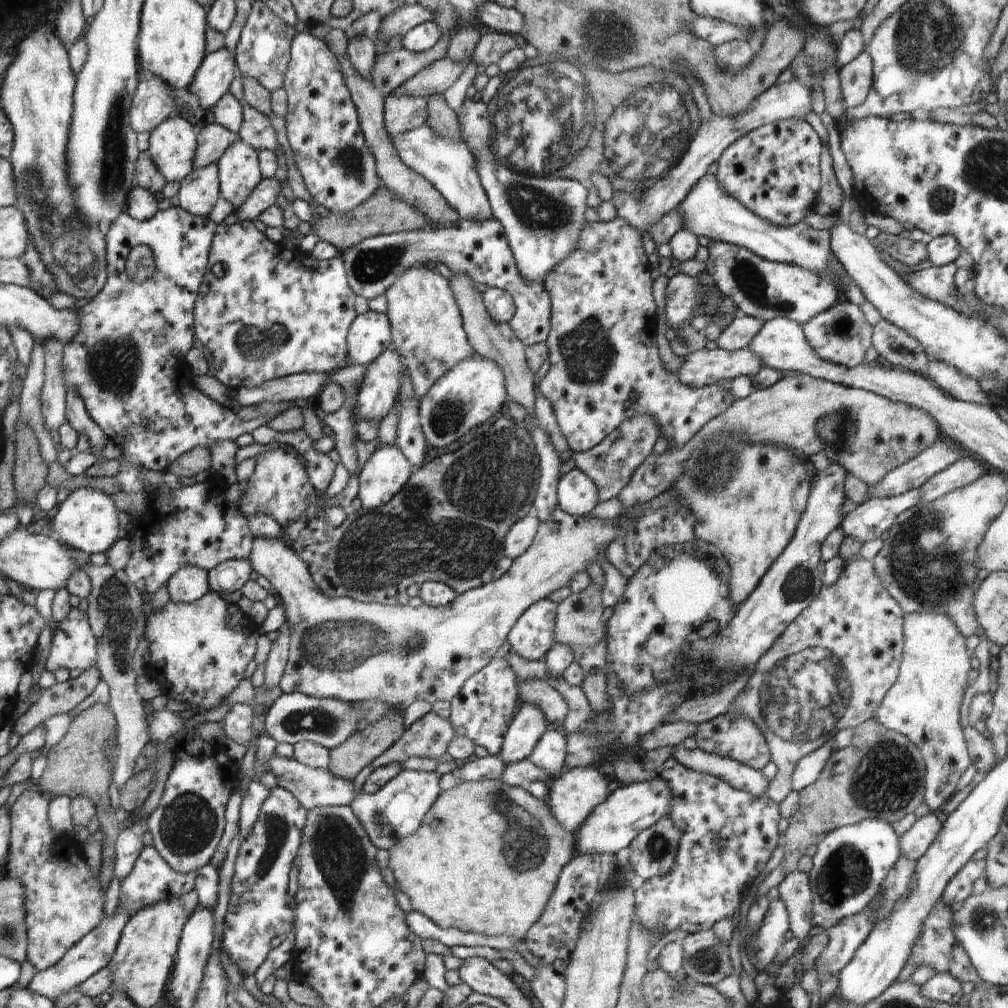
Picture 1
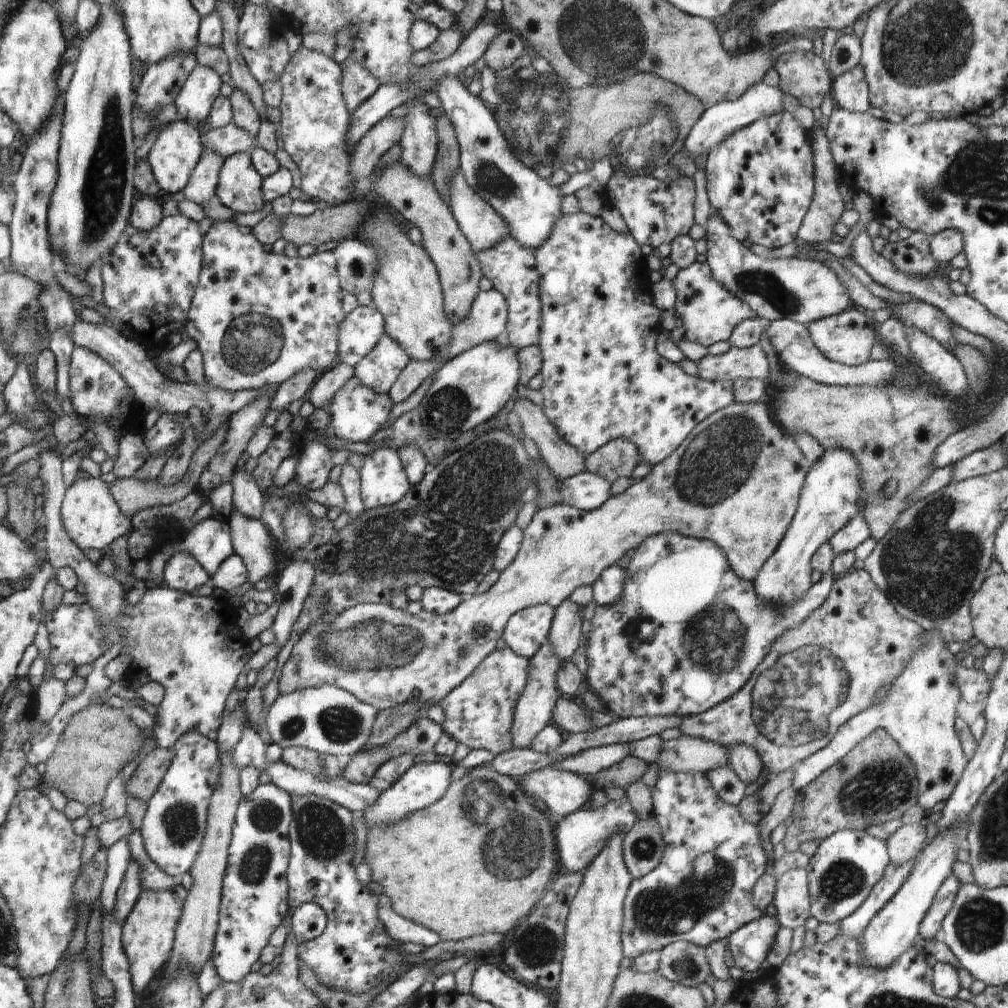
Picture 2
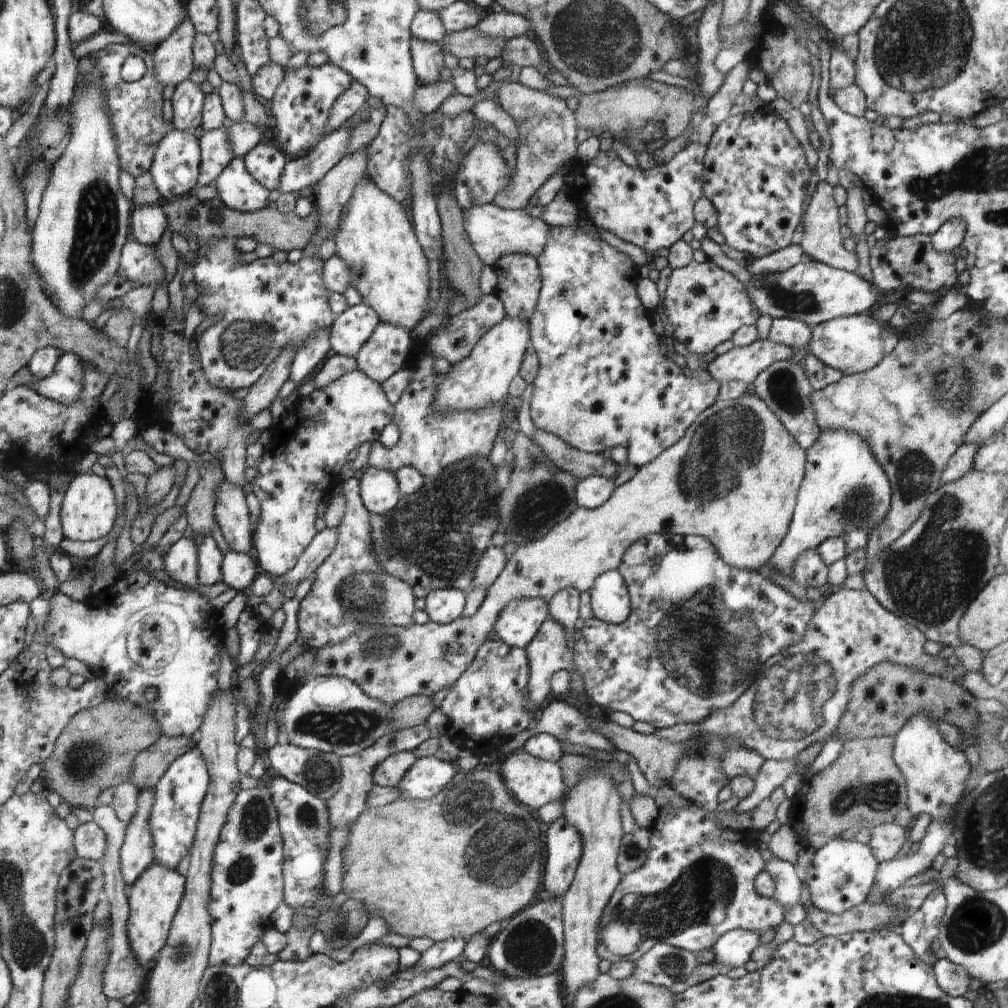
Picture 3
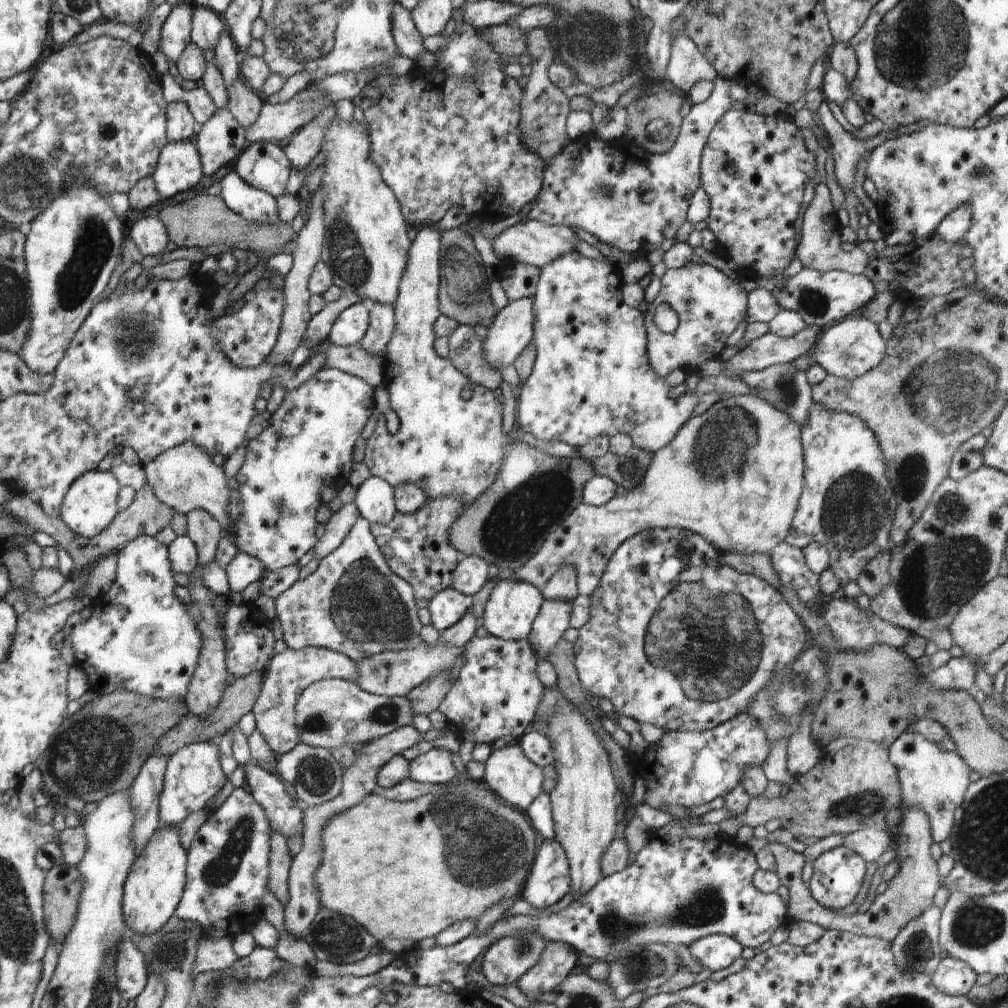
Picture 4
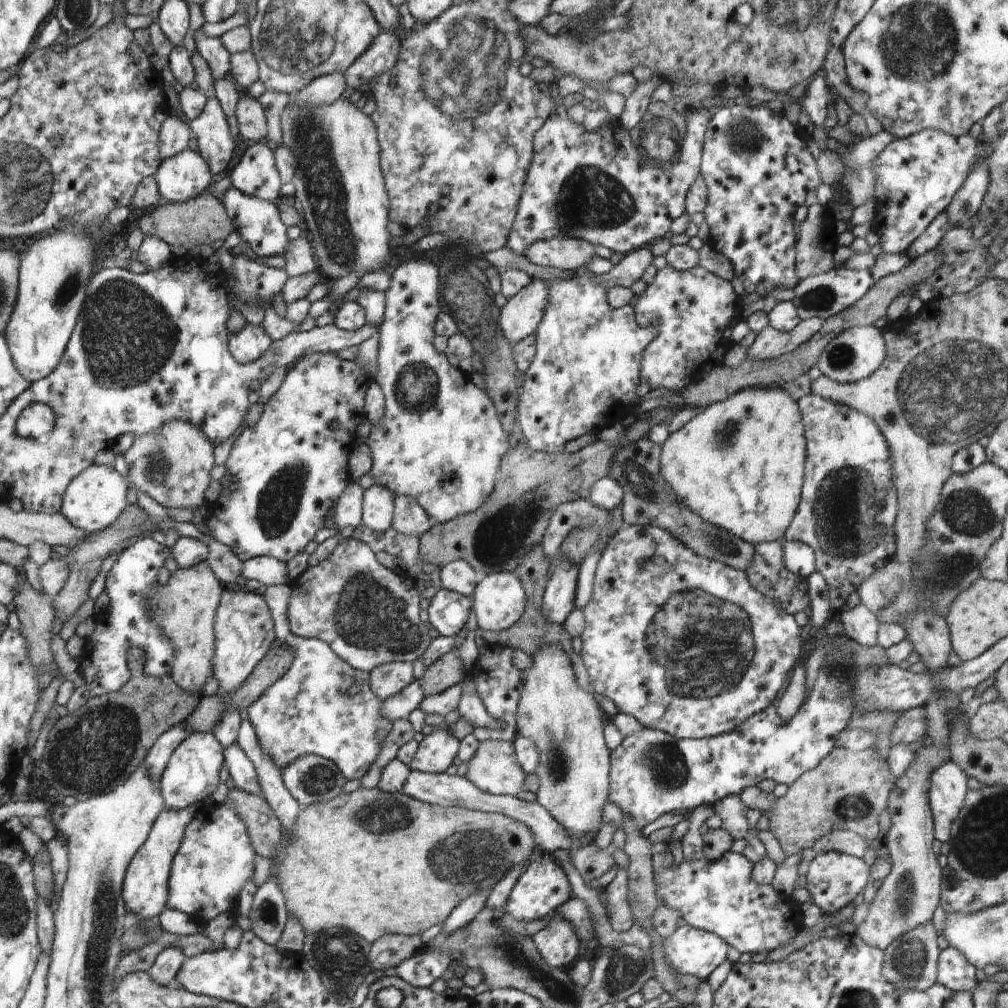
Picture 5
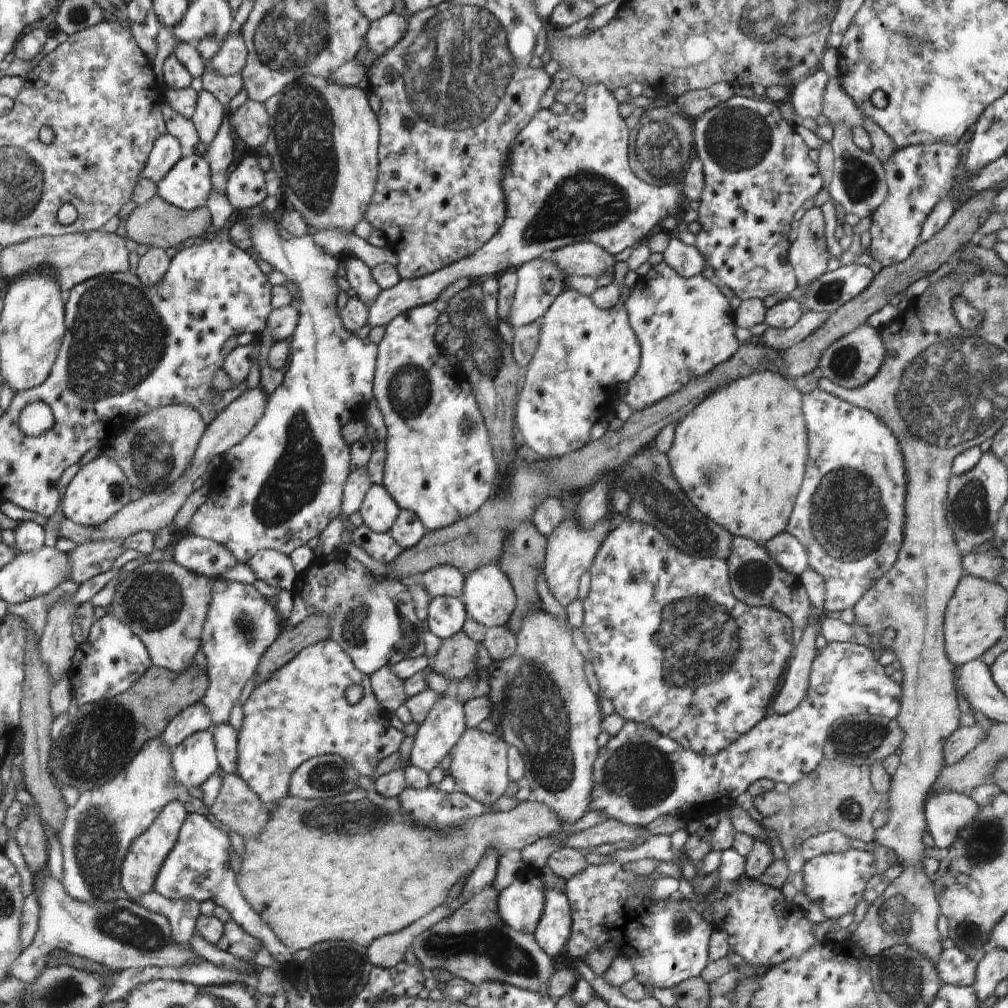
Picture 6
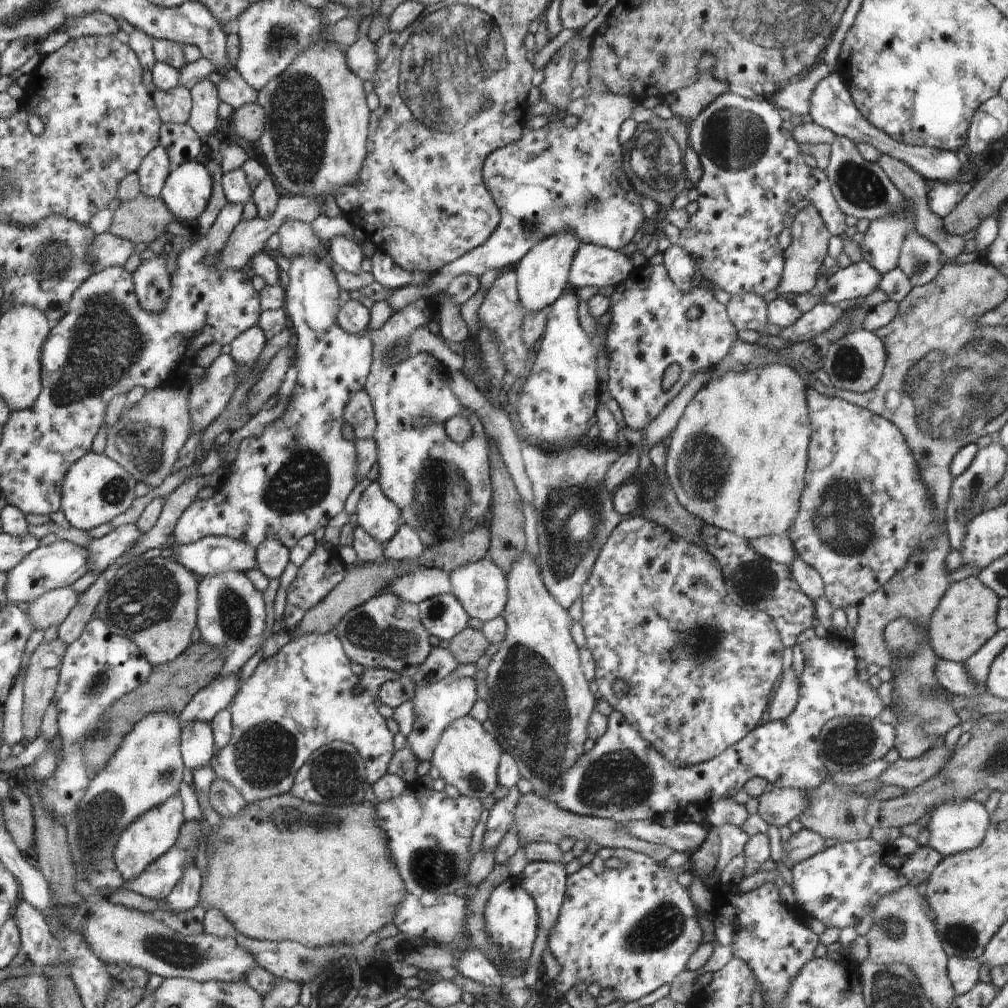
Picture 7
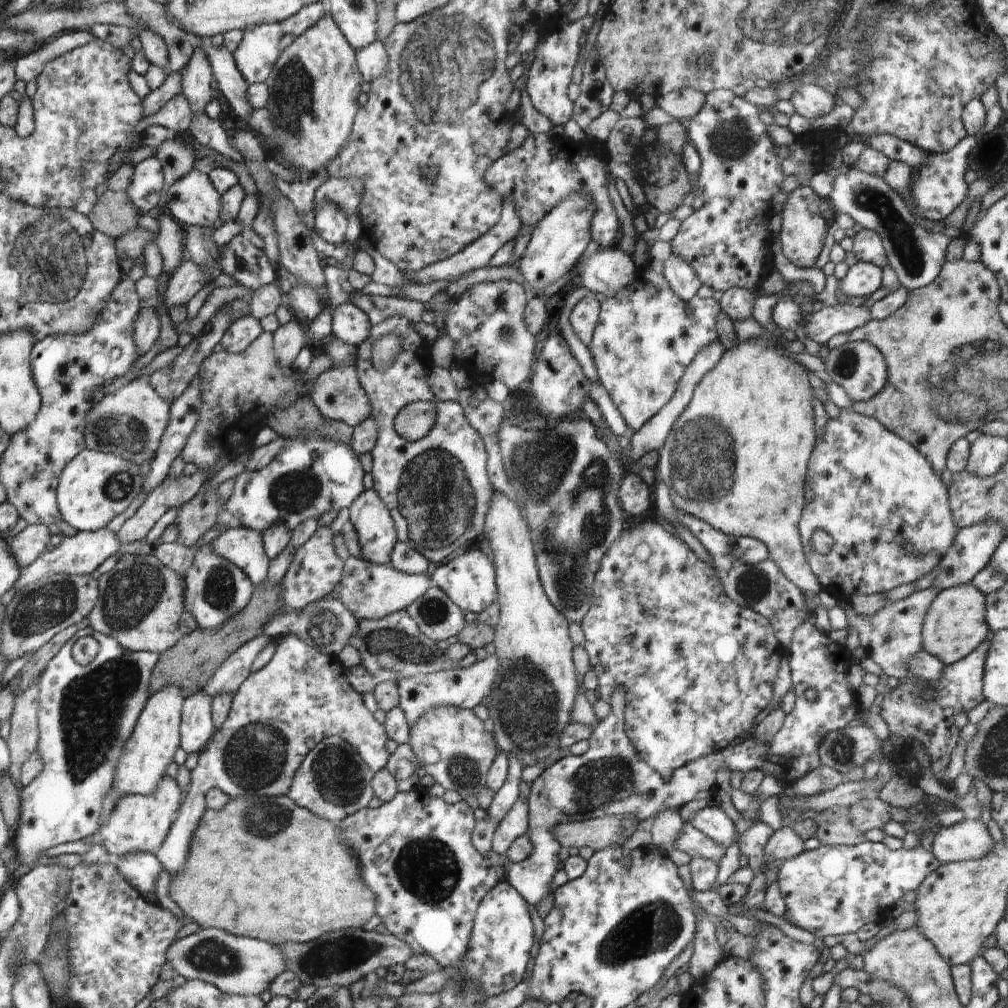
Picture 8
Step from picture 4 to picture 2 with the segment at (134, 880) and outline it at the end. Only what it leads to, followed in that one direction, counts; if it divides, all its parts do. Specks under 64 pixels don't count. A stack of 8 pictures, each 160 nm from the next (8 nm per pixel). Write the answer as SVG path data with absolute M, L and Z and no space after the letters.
M182 885L159 891L144 889L139 894L137 904L133 906L129 917L122 923L121 940L129 962L132 988L136 996L142 996L144 988L150 984L158 968L162 968L169 961L170 948L173 948L173 942L176 940L177 924L188 900L188 894L189 891Z

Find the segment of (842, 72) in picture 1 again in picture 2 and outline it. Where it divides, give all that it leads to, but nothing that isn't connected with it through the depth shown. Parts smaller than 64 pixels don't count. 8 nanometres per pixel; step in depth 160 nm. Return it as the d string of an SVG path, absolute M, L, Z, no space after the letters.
M860 64L833 78L830 92L835 106L855 113L866 113L870 108L868 83Z

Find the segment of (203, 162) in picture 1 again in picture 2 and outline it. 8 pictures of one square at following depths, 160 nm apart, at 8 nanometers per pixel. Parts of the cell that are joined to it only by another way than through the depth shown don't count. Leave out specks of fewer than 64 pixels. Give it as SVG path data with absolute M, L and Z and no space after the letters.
M229 122L219 129L206 127L204 131L206 146L217 150L224 158L238 153L250 153L256 140L242 127Z

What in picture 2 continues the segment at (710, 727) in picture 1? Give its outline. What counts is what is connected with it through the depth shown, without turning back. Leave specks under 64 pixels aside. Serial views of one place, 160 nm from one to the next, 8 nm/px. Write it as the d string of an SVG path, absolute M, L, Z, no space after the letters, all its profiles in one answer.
M738 745L726 748L731 769L746 786L761 776L764 764L754 747Z

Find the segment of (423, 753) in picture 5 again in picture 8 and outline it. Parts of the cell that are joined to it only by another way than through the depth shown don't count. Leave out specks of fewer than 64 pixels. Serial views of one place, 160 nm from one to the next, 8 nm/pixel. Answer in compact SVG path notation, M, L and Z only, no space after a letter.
M496 653L476 661L471 666L440 671L437 673L418 673L408 678L398 677L397 687L400 691L399 707L405 711L405 717L411 727L427 710L437 706L455 706L461 709L473 709L476 705L485 703L493 682L497 678L497 670L501 660Z

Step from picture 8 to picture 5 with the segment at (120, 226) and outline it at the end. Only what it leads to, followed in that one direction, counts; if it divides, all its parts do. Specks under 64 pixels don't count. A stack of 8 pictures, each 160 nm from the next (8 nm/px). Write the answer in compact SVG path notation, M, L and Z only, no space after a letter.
M210 193L183 203L166 202L156 206L152 212L140 218L137 228L144 237L156 237L170 246L184 246L186 250L195 245L212 244L220 238L225 240L230 233L236 231L236 226L233 219L229 218L224 203Z

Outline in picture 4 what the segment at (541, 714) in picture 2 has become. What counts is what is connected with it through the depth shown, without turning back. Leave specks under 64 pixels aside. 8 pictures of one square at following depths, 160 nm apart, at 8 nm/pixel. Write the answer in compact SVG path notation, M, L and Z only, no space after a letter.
M544 600L540 613L533 622L532 632L526 638L533 645L537 658L545 658L553 646L560 642L564 631L570 627L572 612L571 600Z

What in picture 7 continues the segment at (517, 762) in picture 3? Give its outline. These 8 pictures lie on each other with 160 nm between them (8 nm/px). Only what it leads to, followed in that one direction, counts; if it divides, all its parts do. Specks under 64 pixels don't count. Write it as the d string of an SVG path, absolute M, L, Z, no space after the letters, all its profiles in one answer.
M472 715L457 718L438 738L430 755L429 763L440 772L440 778L446 784L458 788L461 795L482 799L491 794L498 785L497 768L500 754L503 753L501 743L492 738L482 724Z

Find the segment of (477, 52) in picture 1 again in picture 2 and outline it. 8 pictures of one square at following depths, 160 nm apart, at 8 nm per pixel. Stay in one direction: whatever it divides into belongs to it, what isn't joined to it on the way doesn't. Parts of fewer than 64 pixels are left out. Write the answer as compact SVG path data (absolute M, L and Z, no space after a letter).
M510 29L500 32L483 54L487 67L496 72L512 67L517 59L526 54L524 46L526 43L516 32Z

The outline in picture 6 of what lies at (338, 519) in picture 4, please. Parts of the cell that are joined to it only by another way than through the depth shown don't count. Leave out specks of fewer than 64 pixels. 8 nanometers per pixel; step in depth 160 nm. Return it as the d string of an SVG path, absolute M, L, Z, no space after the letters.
M367 466L351 470L345 483L344 497L341 503L342 516L350 518L354 513L360 511L365 493L370 486L373 484L370 481L370 474L367 472Z

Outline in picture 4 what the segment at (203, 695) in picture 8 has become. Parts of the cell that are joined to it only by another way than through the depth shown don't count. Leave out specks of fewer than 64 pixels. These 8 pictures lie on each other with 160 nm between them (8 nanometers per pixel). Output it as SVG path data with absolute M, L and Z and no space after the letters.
M200 741L183 746L169 756L168 768L165 769L164 792L160 798L160 818L162 827L182 822L188 814L202 810L204 804L220 792L226 782L226 776L220 768L220 752L212 741Z

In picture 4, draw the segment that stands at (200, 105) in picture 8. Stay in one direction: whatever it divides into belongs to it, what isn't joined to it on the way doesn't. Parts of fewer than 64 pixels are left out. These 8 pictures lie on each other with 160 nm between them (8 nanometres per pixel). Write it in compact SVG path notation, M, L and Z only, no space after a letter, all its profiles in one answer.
M227 107L217 108L196 133L195 141L201 151L206 176L234 162L247 145L245 130Z

